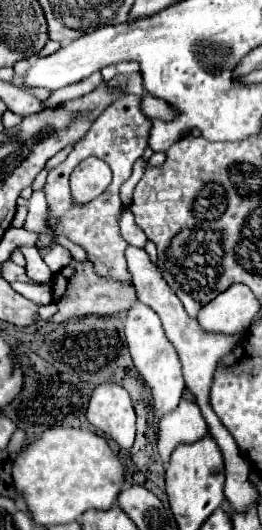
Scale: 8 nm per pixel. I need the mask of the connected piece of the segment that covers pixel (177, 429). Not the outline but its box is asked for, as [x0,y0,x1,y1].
[156,400,208,462]

